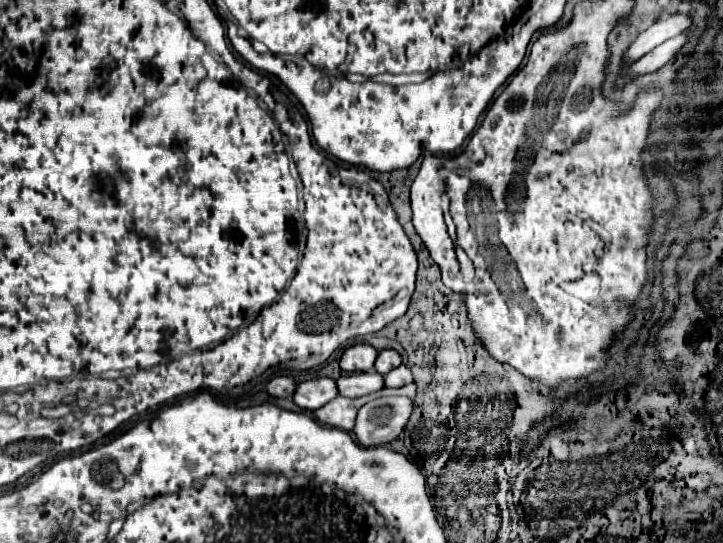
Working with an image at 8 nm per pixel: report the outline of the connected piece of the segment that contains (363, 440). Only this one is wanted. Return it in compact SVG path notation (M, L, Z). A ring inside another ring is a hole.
M376 398L356 416L354 436L362 446L388 444L400 436L412 414L412 398Z

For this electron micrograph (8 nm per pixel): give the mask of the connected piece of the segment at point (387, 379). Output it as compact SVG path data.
M400 364L398 368L394 368L392 372L388 372L384 376L384 386L386 388L400 388L400 386L404 386L408 382L412 382L412 372L404 364Z

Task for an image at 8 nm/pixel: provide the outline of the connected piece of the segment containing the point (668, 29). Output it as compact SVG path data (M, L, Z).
M674 14L670 18L658 20L656 24L652 24L648 30L640 32L638 38L624 50L622 54L622 62L630 64L638 58L642 58L644 54L648 54L650 50L654 50L658 44L662 44L668 38L678 36L680 32L684 32L686 28L690 28L690 18L688 14Z

